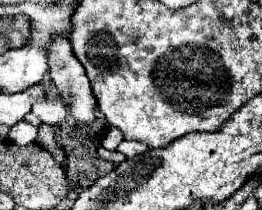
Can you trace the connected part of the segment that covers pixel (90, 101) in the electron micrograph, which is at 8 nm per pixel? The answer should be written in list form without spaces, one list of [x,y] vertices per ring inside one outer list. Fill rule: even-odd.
[[[57,34],[47,42],[47,62],[51,80],[57,86],[61,98],[69,104],[73,118],[81,124],[91,124],[95,120],[93,108],[97,100],[91,92],[85,68],[73,54],[67,36]]]

